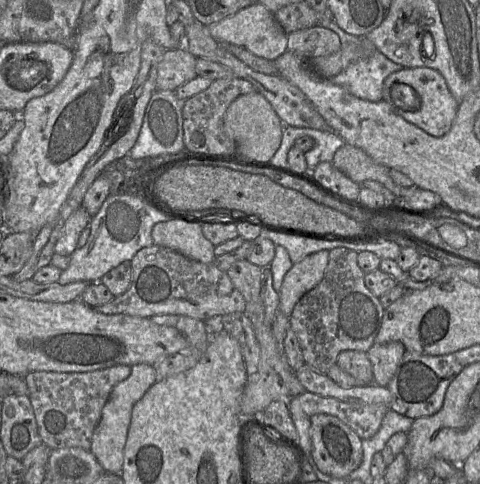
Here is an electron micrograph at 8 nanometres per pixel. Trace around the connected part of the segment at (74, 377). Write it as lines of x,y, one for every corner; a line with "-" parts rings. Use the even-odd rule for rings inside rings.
119,364
88,372
33,371
24,376
38,433
51,449
79,447
90,451
92,436
115,385
129,377
131,366

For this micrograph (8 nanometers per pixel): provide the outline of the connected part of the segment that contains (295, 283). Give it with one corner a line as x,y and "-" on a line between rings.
321,250
292,265
285,274
279,293
279,311
289,317
299,299
323,279
329,251

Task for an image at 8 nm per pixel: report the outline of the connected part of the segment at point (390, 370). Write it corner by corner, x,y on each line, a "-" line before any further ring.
399,341
374,343
371,346
366,353
372,364
373,382
376,385
388,386
405,351
405,346

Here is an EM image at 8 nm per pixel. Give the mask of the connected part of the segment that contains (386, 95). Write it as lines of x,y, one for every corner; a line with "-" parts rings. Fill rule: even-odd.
403,67
390,74
384,81
383,100
396,114
434,137
442,137
450,130
459,107
444,77
428,67

